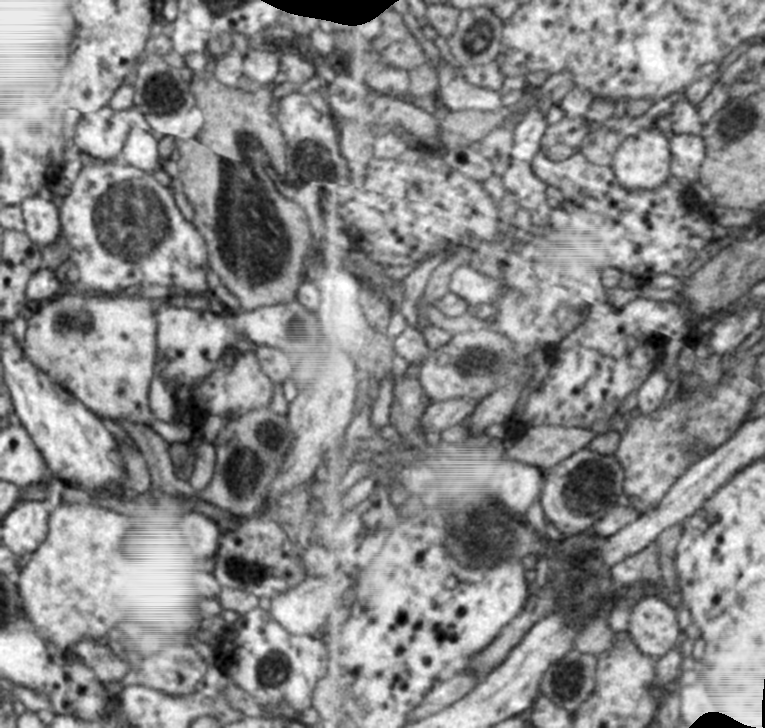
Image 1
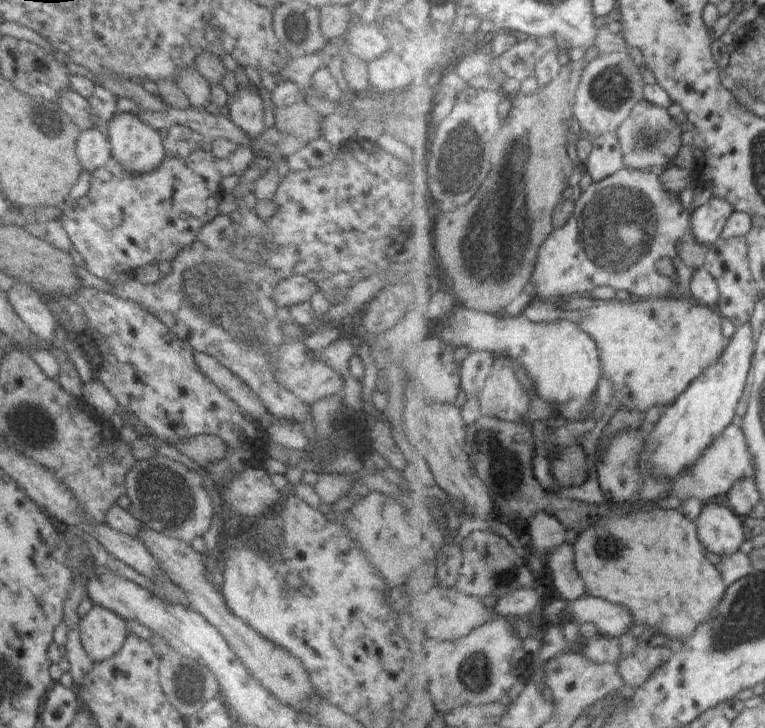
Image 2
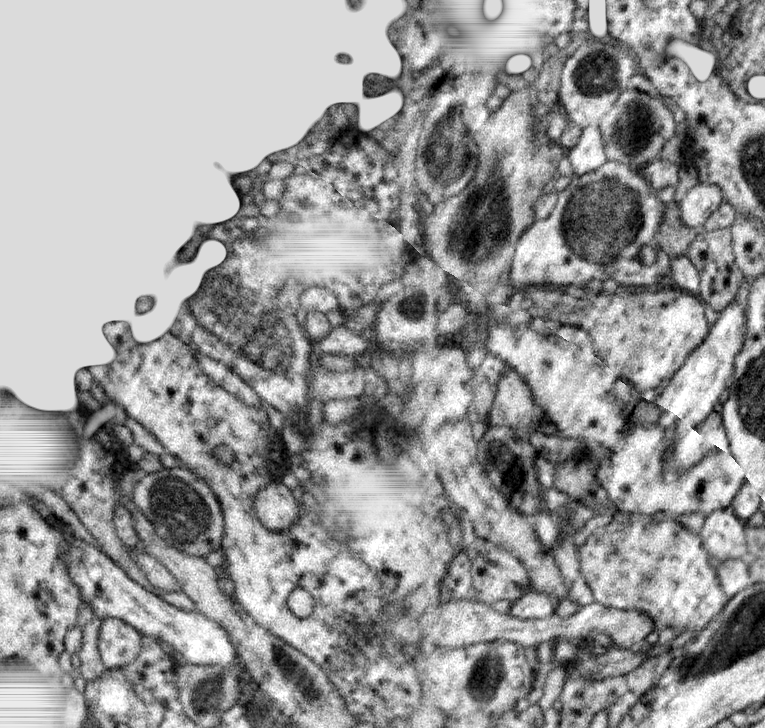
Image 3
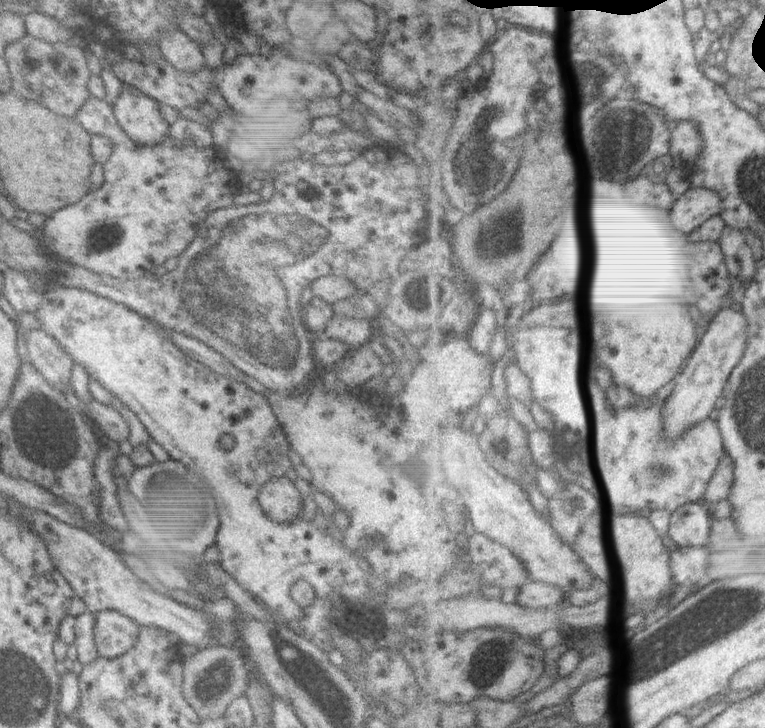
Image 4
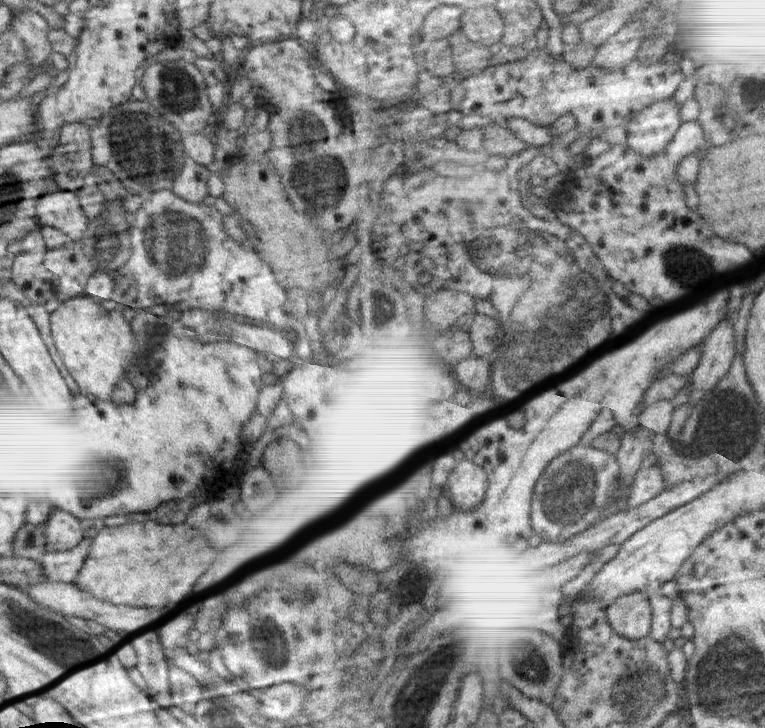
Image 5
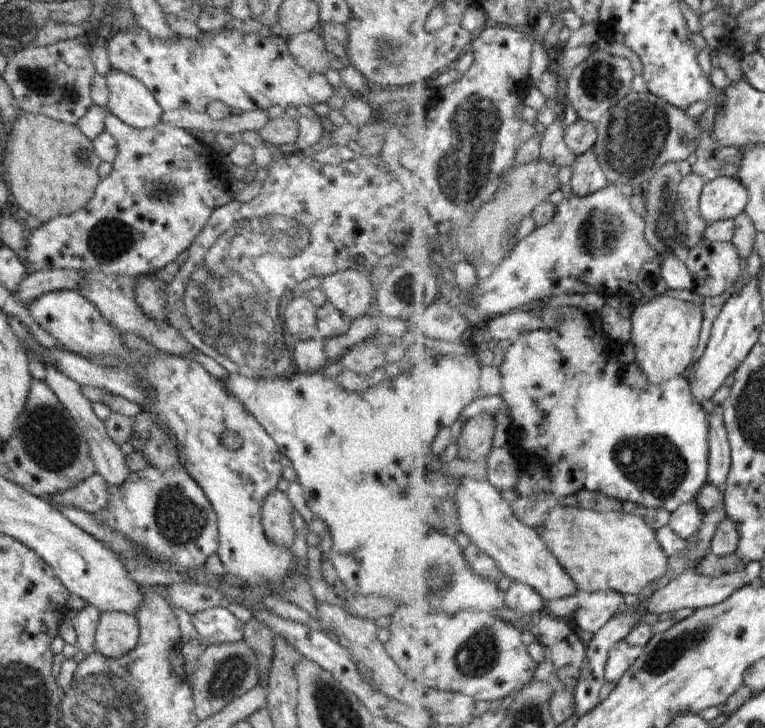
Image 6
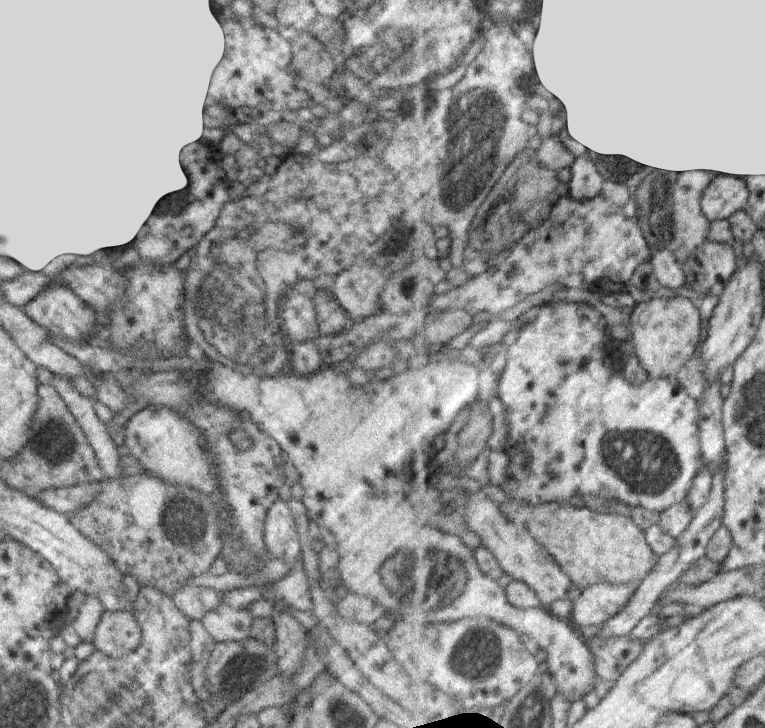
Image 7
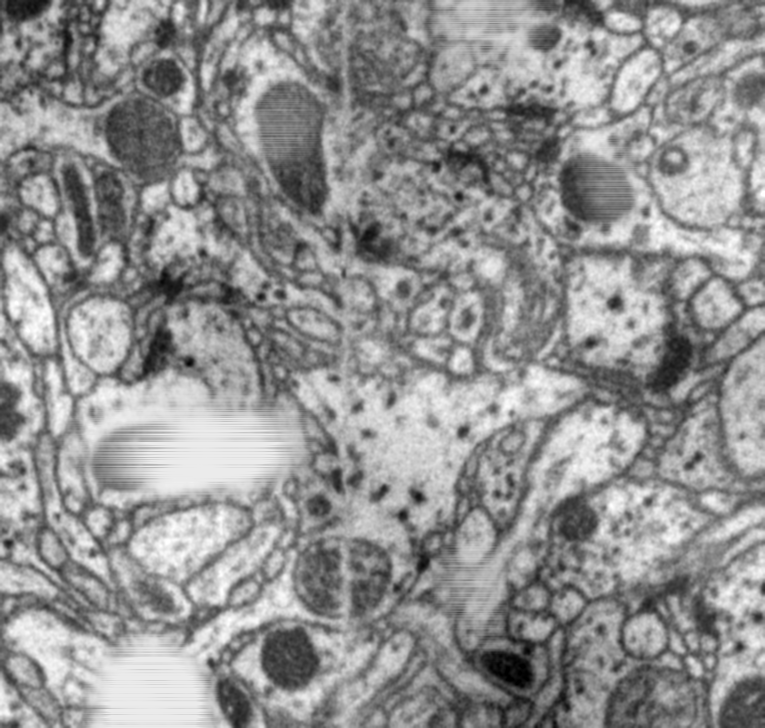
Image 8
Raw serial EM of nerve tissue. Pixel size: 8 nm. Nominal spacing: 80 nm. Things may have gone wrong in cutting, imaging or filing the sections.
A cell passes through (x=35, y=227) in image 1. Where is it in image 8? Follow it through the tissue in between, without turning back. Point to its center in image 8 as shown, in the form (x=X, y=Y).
(x=35, y=193)

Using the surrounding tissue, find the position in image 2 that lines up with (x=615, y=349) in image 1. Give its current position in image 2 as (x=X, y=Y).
(x=136, y=354)

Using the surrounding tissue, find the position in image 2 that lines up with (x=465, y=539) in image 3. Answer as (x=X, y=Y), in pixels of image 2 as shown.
(x=453, y=530)

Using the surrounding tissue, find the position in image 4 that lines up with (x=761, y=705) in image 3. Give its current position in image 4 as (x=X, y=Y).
(x=721, y=698)

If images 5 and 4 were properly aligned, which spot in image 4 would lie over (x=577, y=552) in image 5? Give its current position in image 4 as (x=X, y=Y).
(x=172, y=569)

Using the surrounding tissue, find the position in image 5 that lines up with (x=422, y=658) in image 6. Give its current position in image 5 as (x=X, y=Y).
(x=323, y=643)

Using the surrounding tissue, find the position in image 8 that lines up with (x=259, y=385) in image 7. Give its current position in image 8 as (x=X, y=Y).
(x=505, y=385)

